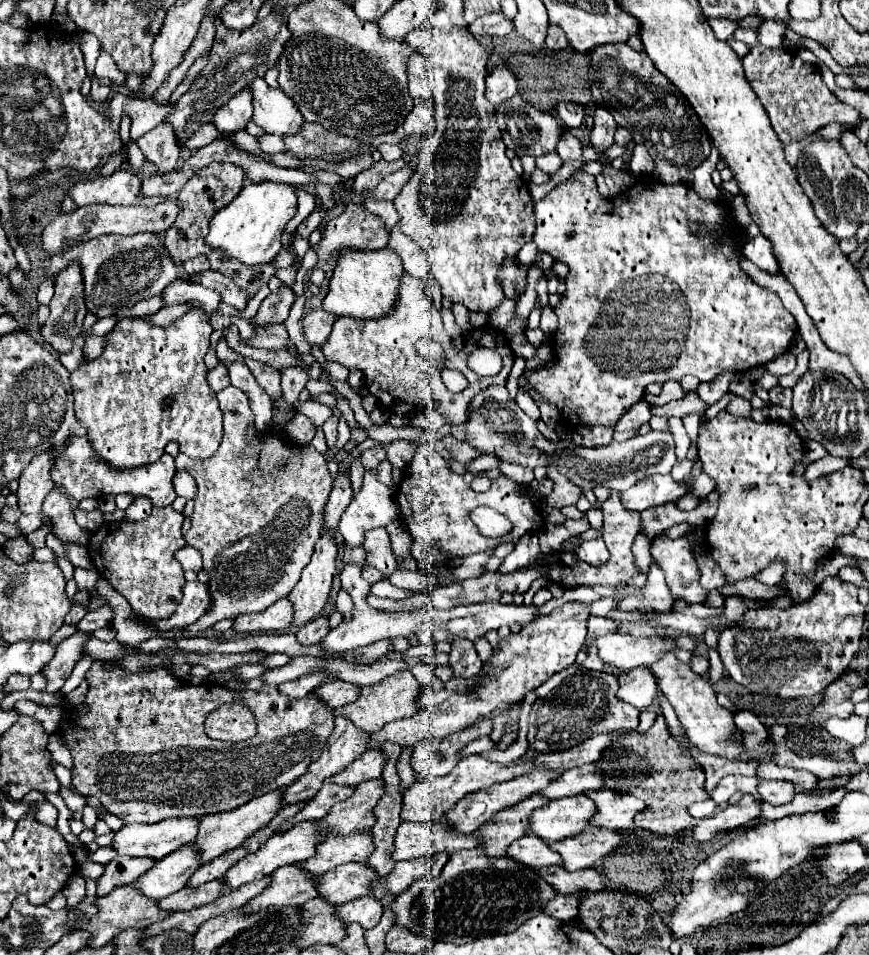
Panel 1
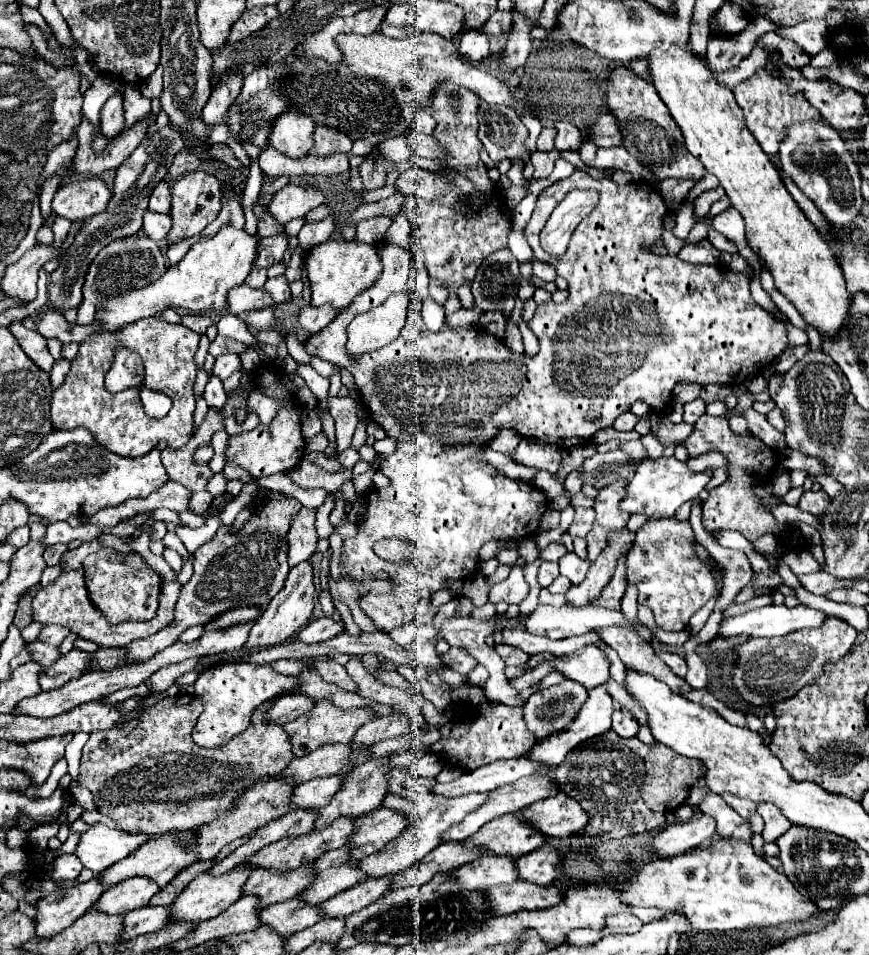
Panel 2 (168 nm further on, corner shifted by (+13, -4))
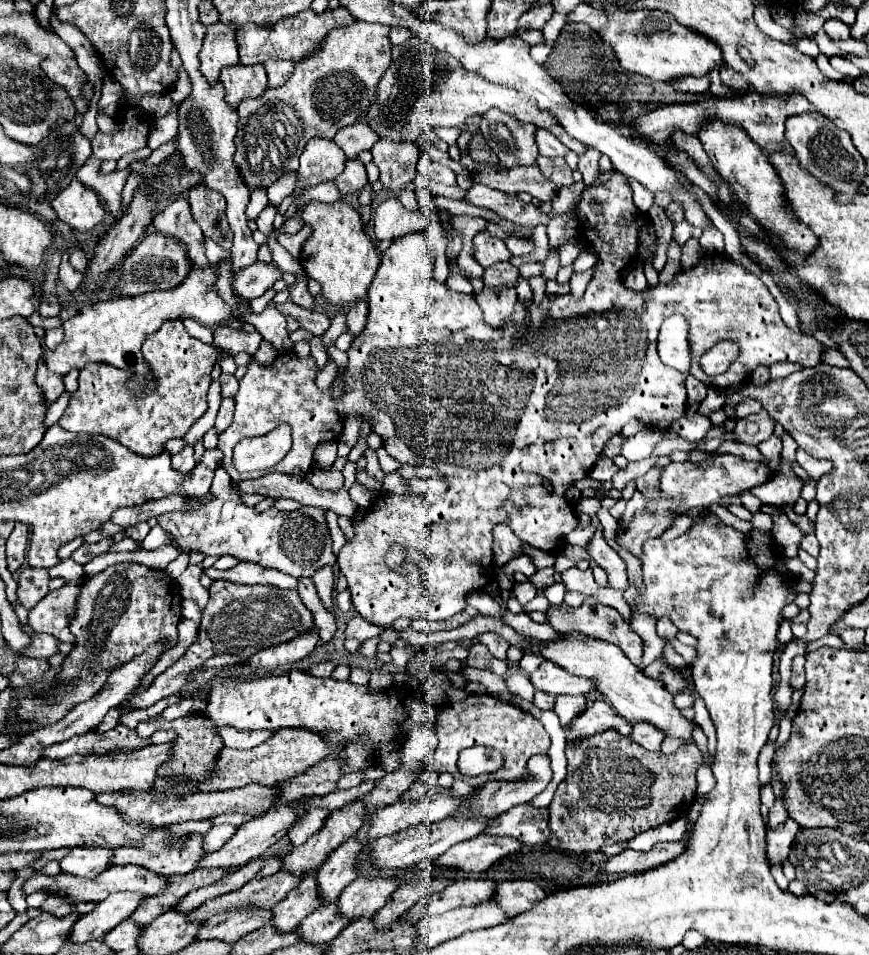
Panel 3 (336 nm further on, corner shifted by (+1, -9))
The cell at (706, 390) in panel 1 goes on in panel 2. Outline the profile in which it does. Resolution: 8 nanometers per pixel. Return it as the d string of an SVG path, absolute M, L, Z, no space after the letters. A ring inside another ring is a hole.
M695 399L693 403L687 403L687 405L685 405L683 421L693 425L693 423L703 415L703 413L705 413L705 403L703 403L703 399Z

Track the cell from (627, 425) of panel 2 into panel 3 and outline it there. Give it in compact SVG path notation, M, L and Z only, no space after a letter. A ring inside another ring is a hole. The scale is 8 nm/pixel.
M617 434L617 436L613 436L609 442L607 442L607 446L605 446L605 450L603 450L603 454L607 454L609 458L613 458L613 456L617 456L619 452L621 452L621 448L623 448L623 442L625 442L627 438L625 436L621 436L621 434Z

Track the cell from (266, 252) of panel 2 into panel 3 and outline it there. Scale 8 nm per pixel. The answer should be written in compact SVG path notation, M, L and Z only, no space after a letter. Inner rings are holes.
M253 262L251 266L237 272L237 280L233 280L233 288L245 296L245 300L253 300L261 296L267 288L271 288L279 278L283 270L275 262Z

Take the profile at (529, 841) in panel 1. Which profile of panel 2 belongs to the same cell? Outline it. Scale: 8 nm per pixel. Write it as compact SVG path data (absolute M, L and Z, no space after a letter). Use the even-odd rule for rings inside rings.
M481 855L463 867L457 867L451 875L461 887L467 891L483 891L493 885L507 885L517 881L515 859L497 857L497 855Z

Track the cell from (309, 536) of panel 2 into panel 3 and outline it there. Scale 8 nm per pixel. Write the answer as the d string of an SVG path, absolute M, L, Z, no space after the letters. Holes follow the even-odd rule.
M223 468L215 470L211 494L215 496L215 500L205 506L195 506L191 514L169 512L157 516L159 526L163 526L163 530L175 538L179 550L199 550L211 556L231 554L243 562L277 568L295 578L313 576L321 566L335 564L331 534L325 524L319 524L313 518L299 514L299 510L279 512L271 508L265 512L257 512L255 508L245 506L241 496L231 488L231 478Z

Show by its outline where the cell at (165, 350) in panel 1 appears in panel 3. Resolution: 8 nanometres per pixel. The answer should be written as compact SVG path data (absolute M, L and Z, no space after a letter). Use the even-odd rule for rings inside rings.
M167 320L157 334L145 338L141 352L159 378L155 392L133 396L125 392L127 372L111 364L89 364L79 374L79 388L71 396L59 426L77 434L105 434L141 456L157 456L163 452L167 440L183 438L207 412L207 388L217 360L217 348L189 336L181 320Z

